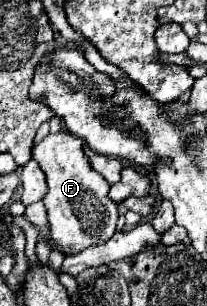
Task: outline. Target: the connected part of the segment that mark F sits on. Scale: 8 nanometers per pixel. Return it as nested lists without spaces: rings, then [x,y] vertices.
[[[68,131],[50,133],[32,149],[32,159],[36,159],[40,169],[46,173],[48,193],[42,201],[48,213],[52,245],[64,255],[76,255],[94,243],[108,241],[116,231],[118,205],[108,199],[110,185],[90,167],[90,161],[82,149],[82,141],[72,137]]]

